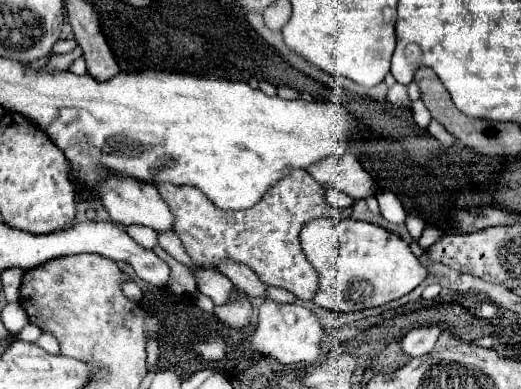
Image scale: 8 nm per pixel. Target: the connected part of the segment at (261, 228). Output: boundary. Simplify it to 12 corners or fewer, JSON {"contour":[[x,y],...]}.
{"contour":[[292,170],[244,212],[196,186],[154,182],[196,266],[250,266],[268,286],[314,298],[300,230],[348,210]]}

